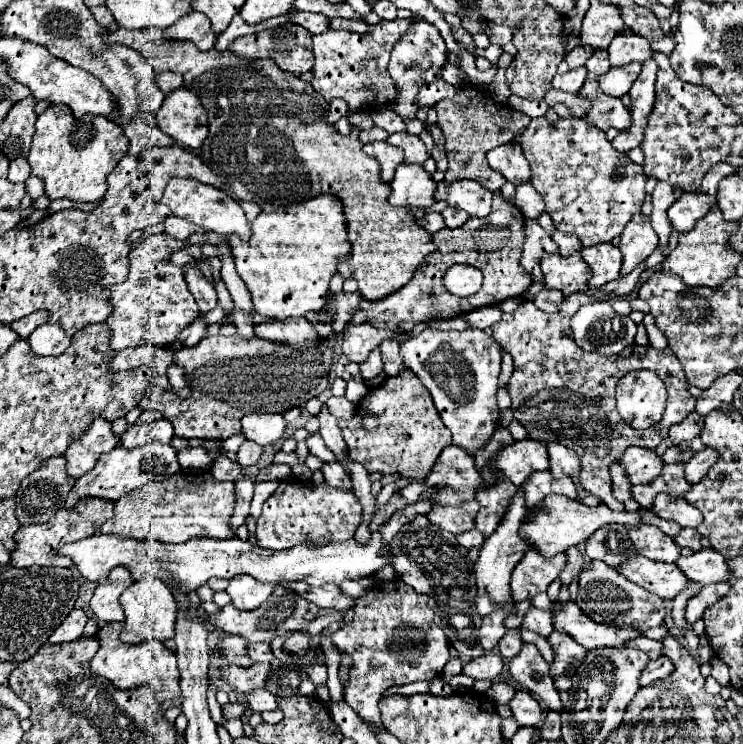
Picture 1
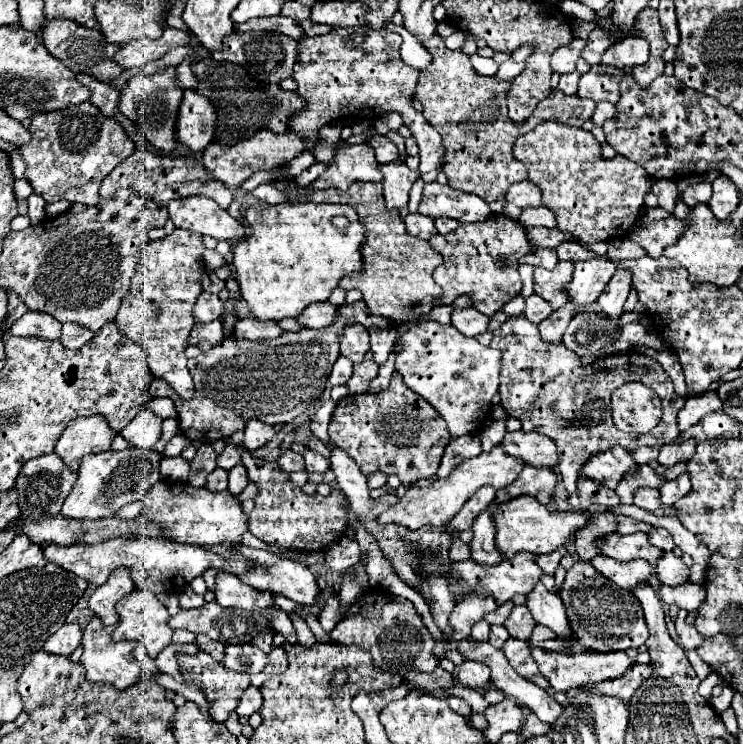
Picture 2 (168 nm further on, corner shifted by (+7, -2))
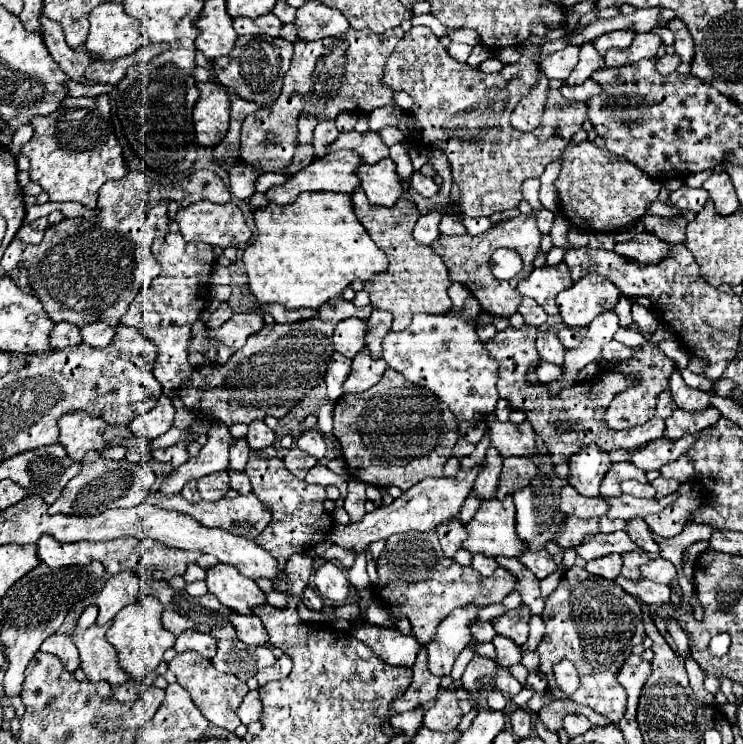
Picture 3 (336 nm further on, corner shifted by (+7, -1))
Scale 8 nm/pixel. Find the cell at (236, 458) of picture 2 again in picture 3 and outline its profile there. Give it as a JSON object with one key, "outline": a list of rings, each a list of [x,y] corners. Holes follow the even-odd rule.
{"outline":[[[212,422],[209,429],[209,440],[201,448],[199,456],[189,458],[185,464],[181,464],[177,470],[171,472],[169,478],[165,478],[159,486],[161,492],[169,492],[167,496],[181,492],[181,488],[191,478],[201,478],[209,472],[227,470],[229,468],[229,430],[222,422]]]}

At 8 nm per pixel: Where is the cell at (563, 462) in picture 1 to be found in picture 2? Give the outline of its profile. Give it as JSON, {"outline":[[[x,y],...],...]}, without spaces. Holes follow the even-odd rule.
{"outline":[[[505,433],[501,447],[511,457],[517,457],[535,467],[553,467],[557,465],[557,447],[555,443],[539,433]]]}

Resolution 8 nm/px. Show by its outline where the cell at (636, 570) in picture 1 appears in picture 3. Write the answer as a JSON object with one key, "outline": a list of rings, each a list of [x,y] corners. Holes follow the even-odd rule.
{"outline":[[[609,554],[603,558],[595,558],[587,562],[587,572],[593,572],[595,576],[607,578],[607,580],[617,580],[621,576],[621,564],[623,558],[619,554]]]}

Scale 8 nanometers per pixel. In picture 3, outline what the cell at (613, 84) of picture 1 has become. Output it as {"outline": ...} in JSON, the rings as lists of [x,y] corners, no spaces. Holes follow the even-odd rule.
{"outline":[[[593,78],[585,80],[583,84],[579,86],[573,86],[573,88],[561,88],[561,94],[567,98],[567,100],[583,100],[587,102],[591,96],[595,94],[601,94],[601,84],[597,84]]]}

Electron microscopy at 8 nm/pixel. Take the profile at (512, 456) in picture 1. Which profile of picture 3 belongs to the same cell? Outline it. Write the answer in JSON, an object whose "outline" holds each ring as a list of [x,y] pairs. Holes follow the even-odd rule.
{"outline":[[[477,464],[469,470],[463,470],[459,468],[457,476],[455,478],[427,478],[427,480],[421,480],[421,484],[415,484],[413,488],[409,488],[407,492],[403,492],[399,498],[393,500],[393,504],[389,506],[379,506],[377,510],[365,514],[365,518],[357,524],[347,524],[347,526],[341,526],[337,524],[331,532],[331,542],[333,544],[339,544],[343,548],[351,548],[355,550],[357,554],[361,554],[369,542],[375,542],[375,540],[387,540],[389,536],[393,534],[403,534],[403,532],[409,532],[409,530],[415,530],[415,532],[431,532],[431,530],[437,530],[439,524],[445,524],[449,522],[451,518],[455,518],[465,502],[465,498],[469,496],[471,492],[471,486],[477,478],[477,472],[483,468],[483,464]]]}

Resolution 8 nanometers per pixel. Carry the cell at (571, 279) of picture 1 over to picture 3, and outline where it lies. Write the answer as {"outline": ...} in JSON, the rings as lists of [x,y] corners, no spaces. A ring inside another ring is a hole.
{"outline":[[[565,262],[557,266],[543,266],[535,268],[525,280],[521,280],[521,296],[533,298],[547,314],[559,314],[555,298],[561,290],[573,284],[569,276],[569,268]]]}

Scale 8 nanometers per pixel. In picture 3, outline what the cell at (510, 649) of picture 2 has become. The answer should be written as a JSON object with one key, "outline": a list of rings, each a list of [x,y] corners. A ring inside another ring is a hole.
{"outline":[[[495,636],[493,638],[493,644],[497,648],[497,662],[505,668],[511,668],[515,664],[521,662],[521,656],[523,656],[523,650],[519,644],[515,644],[513,640],[505,638],[505,636]]]}

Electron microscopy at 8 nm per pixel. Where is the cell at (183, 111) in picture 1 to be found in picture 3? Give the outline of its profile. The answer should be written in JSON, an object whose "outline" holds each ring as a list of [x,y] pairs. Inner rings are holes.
{"outline":[[[197,84],[199,98],[193,108],[193,128],[197,144],[217,146],[229,128],[229,96],[221,84]]]}

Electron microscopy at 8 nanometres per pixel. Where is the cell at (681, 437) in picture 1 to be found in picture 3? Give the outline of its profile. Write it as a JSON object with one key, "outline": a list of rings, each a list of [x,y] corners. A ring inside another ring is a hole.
{"outline":[[[683,454],[675,462],[669,462],[667,466],[663,466],[659,472],[663,478],[675,478],[679,482],[689,482],[693,478],[693,460],[687,454]]]}

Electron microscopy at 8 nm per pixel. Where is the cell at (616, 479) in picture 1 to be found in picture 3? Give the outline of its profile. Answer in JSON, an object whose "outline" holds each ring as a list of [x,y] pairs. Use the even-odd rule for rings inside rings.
{"outline":[[[563,486],[561,490],[561,512],[567,516],[577,516],[577,518],[599,518],[607,514],[609,504],[603,496],[597,498],[587,498],[581,496],[573,486]]]}

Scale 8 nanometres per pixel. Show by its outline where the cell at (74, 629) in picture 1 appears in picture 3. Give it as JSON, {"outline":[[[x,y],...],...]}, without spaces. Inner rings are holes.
{"outline":[[[53,634],[53,636],[49,636],[41,644],[41,652],[49,652],[49,654],[61,658],[61,662],[65,664],[65,668],[69,672],[75,672],[75,668],[79,666],[79,650],[73,644],[69,634]]]}

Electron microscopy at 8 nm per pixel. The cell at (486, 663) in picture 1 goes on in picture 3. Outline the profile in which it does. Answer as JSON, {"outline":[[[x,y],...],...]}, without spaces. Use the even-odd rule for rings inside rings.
{"outline":[[[475,656],[463,672],[463,688],[467,690],[493,690],[495,688],[495,662],[491,658]]]}

